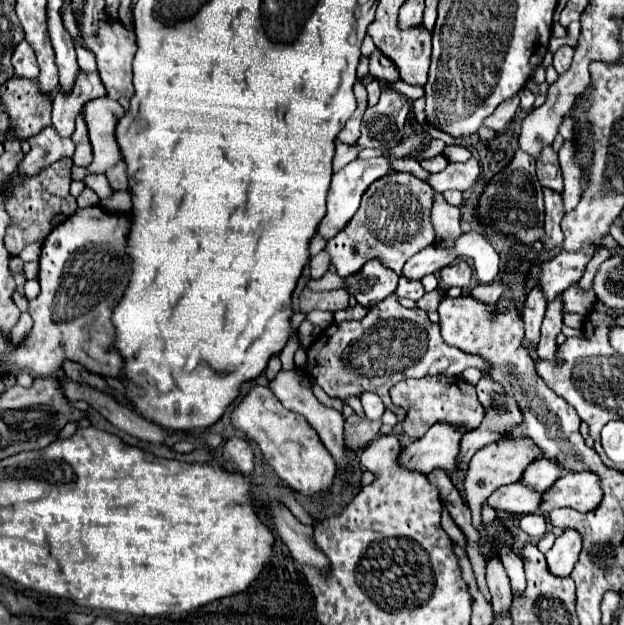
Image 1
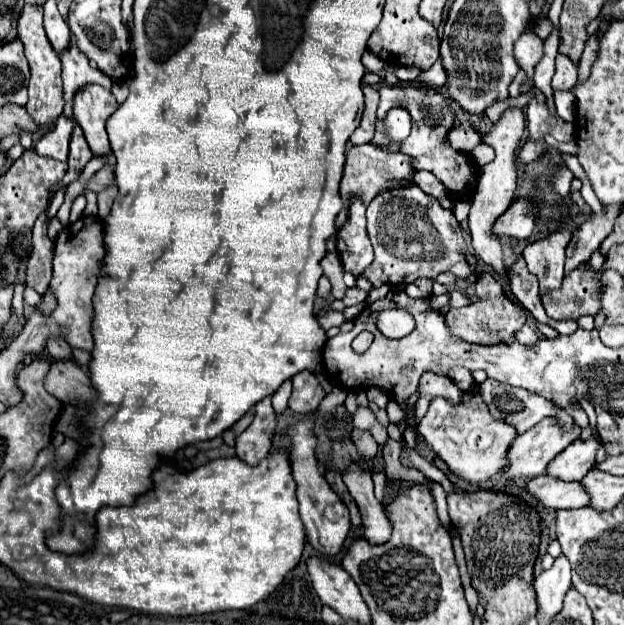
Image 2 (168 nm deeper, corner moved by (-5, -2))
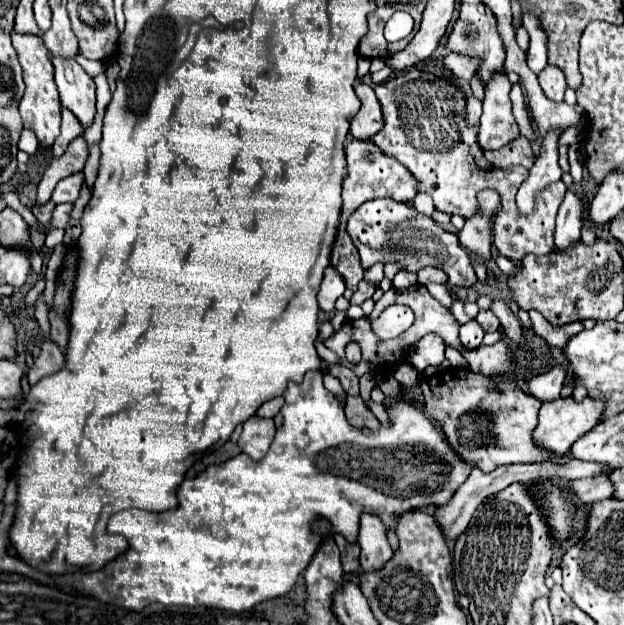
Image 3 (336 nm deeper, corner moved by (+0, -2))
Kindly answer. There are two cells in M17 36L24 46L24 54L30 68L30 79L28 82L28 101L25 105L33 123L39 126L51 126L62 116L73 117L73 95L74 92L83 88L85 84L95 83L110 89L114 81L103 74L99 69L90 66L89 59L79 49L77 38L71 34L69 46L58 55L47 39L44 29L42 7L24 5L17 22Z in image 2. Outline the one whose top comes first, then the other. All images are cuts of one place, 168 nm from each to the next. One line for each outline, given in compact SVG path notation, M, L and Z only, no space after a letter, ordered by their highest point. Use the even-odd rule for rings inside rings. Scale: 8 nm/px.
M24 5L17 22L17 36L24 46L24 54L30 68L28 82L28 101L25 105L33 123L39 126L51 126L62 115L65 107L64 89L62 86L62 65L60 55L54 52L44 29L42 7Z
M71 34L69 46L60 55L62 65L62 86L64 89L65 107L62 116L73 117L74 92L85 84L95 83L110 89L114 81L99 69L90 66L89 59L79 49L77 38Z

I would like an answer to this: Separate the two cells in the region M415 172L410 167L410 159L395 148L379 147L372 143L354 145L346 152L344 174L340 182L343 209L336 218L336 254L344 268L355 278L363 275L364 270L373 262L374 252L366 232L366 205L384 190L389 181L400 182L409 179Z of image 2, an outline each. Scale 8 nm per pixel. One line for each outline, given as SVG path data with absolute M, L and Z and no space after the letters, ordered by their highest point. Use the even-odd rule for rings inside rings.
M372 143L354 145L351 150L346 152L346 161L344 164L344 174L340 182L340 194L343 200L343 209L336 218L336 229L341 229L349 213L350 196L356 195L361 197L364 205L371 203L371 200L384 190L384 186L389 181L400 182L409 179L415 172L410 167L410 159L402 155L395 148L379 147Z
M350 196L349 213L342 228L336 232L336 254L344 268L344 272L350 272L355 278L363 275L364 270L373 262L374 252L372 244L366 232L366 205L361 197Z

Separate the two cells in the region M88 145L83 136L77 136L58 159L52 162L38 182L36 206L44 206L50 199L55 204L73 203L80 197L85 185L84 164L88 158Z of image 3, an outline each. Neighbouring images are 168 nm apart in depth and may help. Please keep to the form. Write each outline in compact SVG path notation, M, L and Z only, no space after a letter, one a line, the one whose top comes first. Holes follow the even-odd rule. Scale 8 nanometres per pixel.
M77 136L64 151L64 154L58 159L52 159L52 162L42 175L42 180L38 182L36 193L36 206L44 206L52 199L53 189L63 178L82 172L84 164L88 158L88 145L83 136Z
M84 172L72 174L60 180L56 188L53 189L52 201L55 204L73 203L80 197L81 189L85 185Z

